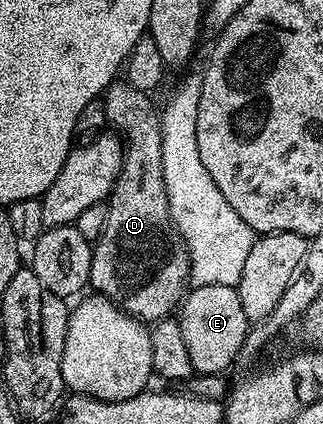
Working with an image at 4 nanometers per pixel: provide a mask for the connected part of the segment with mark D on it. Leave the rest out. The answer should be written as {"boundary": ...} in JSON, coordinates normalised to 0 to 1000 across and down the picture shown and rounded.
{"boundary":[[[384,186],[350,191],[319,222],[328,288],[381,325],[387,373],[375,408],[337,453],[331,481],[337,514],[319,535],[319,554],[288,578],[282,649],[276,672],[310,698],[353,710],[372,729],[424,750],[427,757],[471,762],[520,748],[557,722],[579,691],[585,606],[573,575],[548,557],[533,521],[523,519],[517,441],[505,432],[505,347],[498,344],[498,278],[489,250],[474,250],[477,231],[433,219],[418,203]]]}

